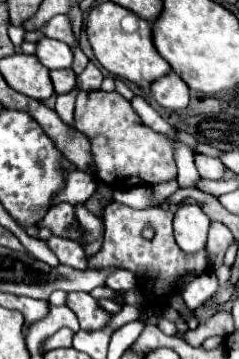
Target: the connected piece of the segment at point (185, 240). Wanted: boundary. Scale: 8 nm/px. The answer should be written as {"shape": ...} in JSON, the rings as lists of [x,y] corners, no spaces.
{"shape":[[[183,203],[173,213],[173,235],[185,253],[197,253],[207,243],[209,217],[199,205]]]}

